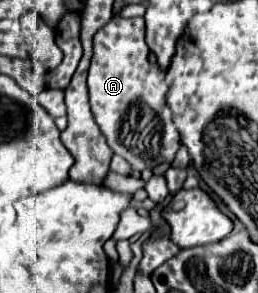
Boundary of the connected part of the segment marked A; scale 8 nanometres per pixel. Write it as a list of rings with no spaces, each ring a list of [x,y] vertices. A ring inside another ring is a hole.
[[[112,16],[112,20],[102,26],[94,36],[94,56],[88,72],[88,94],[90,106],[100,132],[104,134],[108,146],[114,154],[122,156],[132,170],[154,168],[164,162],[174,162],[176,152],[180,150],[180,134],[166,112],[166,76],[158,64],[148,62],[148,46],[144,42],[144,18],[122,18]]]

